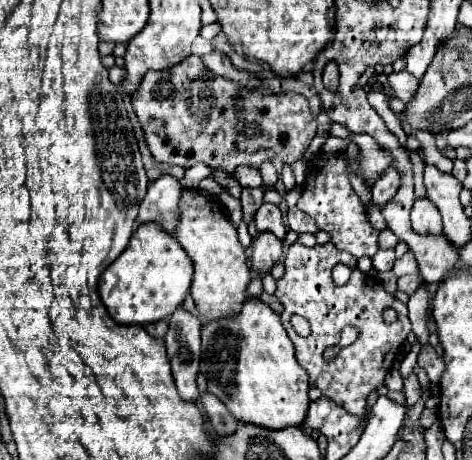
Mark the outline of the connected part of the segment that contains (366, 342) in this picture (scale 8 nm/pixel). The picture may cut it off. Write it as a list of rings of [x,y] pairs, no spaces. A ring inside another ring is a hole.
[[[298,242],[284,248],[284,276],[276,280],[274,296],[282,302],[284,310],[280,320],[296,346],[298,364],[308,370],[310,388],[318,388],[322,396],[334,400],[336,406],[346,408],[348,414],[362,418],[366,414],[366,398],[372,390],[384,386],[384,378],[392,368],[396,350],[406,342],[410,330],[410,320],[406,314],[406,304],[388,294],[384,286],[372,276],[360,272],[358,260],[352,254],[340,252],[328,244],[316,244],[312,248],[302,246]],[[336,264],[348,264],[352,276],[346,286],[336,286],[332,282],[332,268]],[[394,308],[398,312],[398,320],[394,324],[382,322],[382,310]],[[300,314],[310,322],[310,336],[302,338],[290,324],[290,316]],[[344,326],[356,326],[360,330],[358,340],[350,346],[340,348],[336,360],[332,364],[324,364],[324,350],[330,346],[338,346]]]

